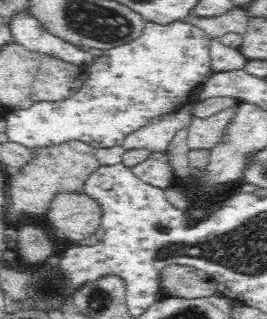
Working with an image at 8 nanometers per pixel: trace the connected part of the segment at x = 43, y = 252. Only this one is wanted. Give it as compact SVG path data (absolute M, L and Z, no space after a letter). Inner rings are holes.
M25 224L17 229L19 241L17 246L20 250L19 258L24 264L37 264L43 262L47 256L54 254L53 244L47 238L42 225Z

